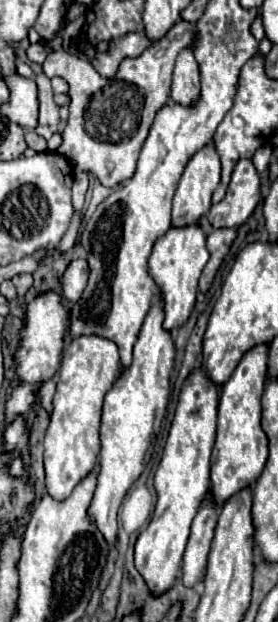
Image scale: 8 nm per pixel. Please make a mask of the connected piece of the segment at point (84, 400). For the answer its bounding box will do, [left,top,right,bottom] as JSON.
[45,334,119,498]

